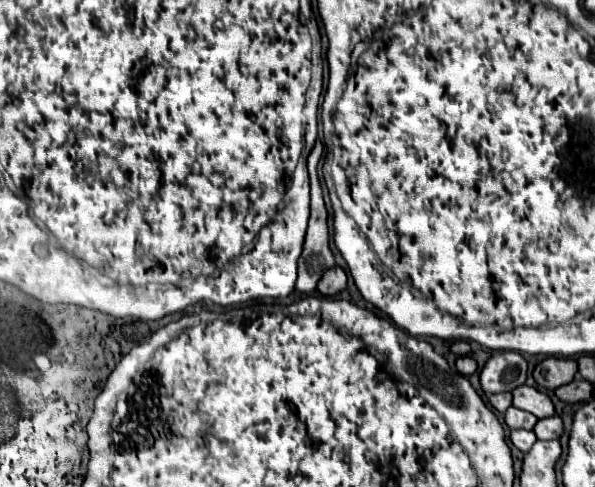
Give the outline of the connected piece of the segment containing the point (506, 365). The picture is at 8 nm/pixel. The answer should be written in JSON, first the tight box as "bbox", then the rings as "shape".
{"bbox":[480,352,526,394],"shape":[[[496,352],[480,372],[480,386],[486,394],[512,392],[526,380],[526,360],[518,352]]]}

